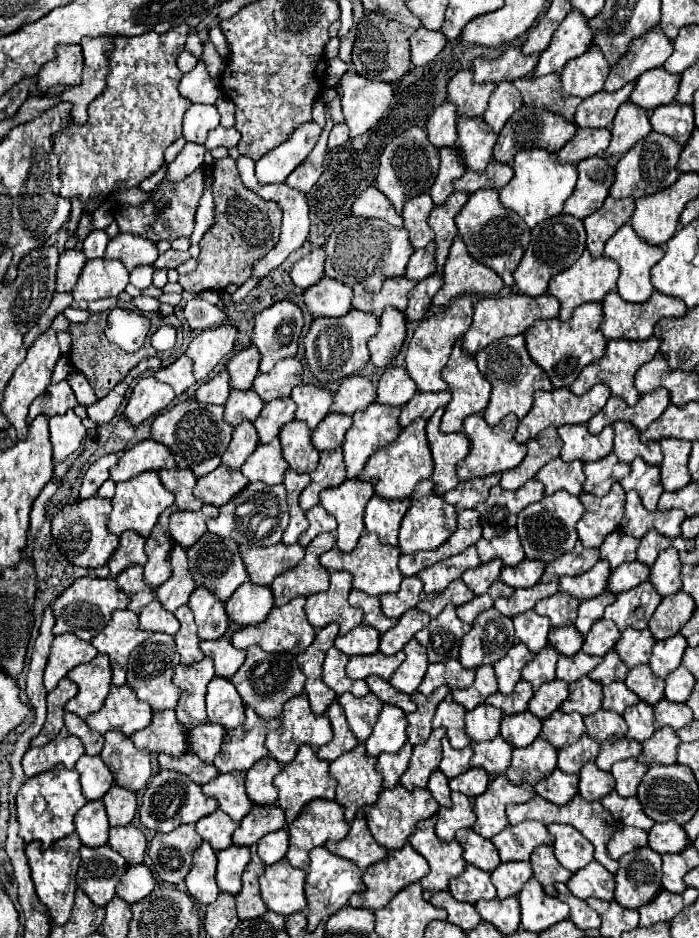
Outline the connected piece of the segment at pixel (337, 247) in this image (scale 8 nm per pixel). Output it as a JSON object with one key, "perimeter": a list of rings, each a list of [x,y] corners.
{"perimeter":[[[347,216],[327,238],[323,244],[327,260],[325,260],[325,276],[335,278],[343,284],[361,284],[369,292],[377,292],[381,284],[391,276],[403,276],[409,256],[413,248],[409,246],[405,228],[395,228],[385,220],[377,218],[355,218]]]}

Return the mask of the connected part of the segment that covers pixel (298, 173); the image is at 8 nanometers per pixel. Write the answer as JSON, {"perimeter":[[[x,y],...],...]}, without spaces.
{"perimeter":[[[325,110],[325,114],[327,122],[321,132],[319,142],[317,142],[315,148],[313,148],[313,152],[311,152],[311,154],[305,158],[305,162],[299,164],[299,166],[291,172],[291,176],[285,180],[291,188],[297,188],[297,190],[301,190],[301,192],[309,192],[311,186],[317,182],[317,178],[319,178],[321,172],[323,172],[323,158],[325,158],[327,153],[328,136],[334,126],[327,110]]]}

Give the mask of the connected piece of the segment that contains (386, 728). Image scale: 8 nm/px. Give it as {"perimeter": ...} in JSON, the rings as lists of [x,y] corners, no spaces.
{"perimeter":[[[385,704],[377,716],[371,736],[365,742],[367,754],[379,756],[381,752],[397,752],[407,740],[405,728],[407,728],[405,712],[397,706]]]}

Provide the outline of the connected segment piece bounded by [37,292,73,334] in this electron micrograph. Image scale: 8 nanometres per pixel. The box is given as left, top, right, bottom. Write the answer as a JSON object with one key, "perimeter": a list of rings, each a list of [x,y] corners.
{"perimeter":[[[55,292],[55,296],[53,296],[49,307],[41,314],[39,322],[37,322],[39,334],[45,332],[47,328],[50,328],[51,322],[53,322],[56,316],[62,313],[67,306],[71,306],[71,302],[73,302],[71,292]]]}

